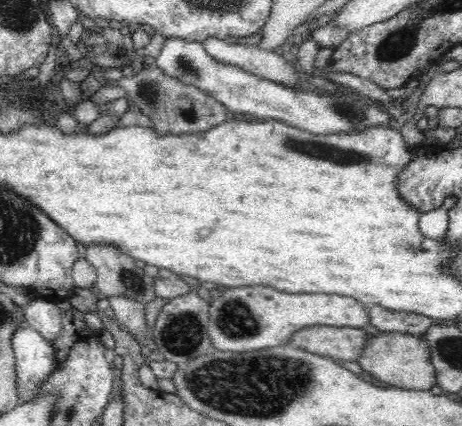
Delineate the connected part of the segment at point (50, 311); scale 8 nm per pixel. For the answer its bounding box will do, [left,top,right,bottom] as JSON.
[24,294,63,346]

